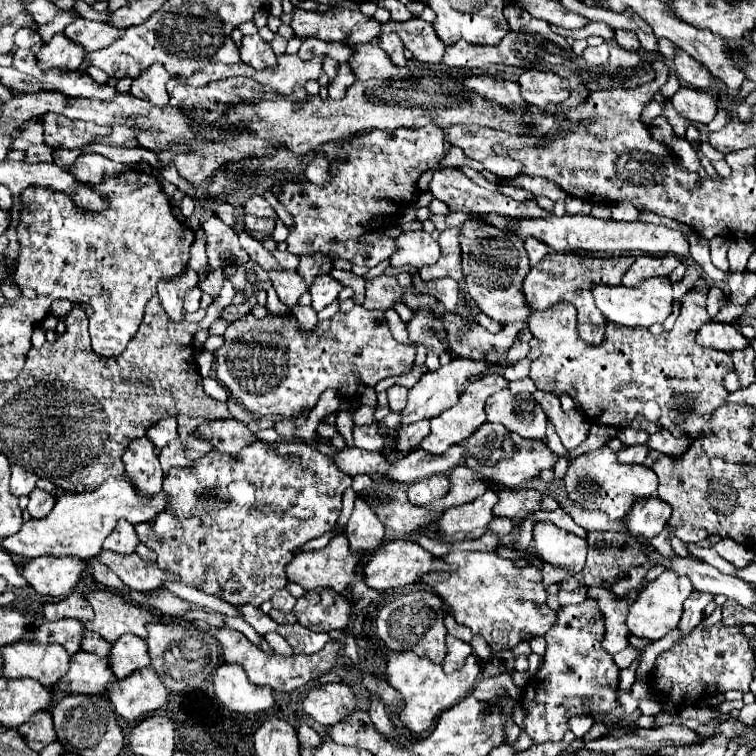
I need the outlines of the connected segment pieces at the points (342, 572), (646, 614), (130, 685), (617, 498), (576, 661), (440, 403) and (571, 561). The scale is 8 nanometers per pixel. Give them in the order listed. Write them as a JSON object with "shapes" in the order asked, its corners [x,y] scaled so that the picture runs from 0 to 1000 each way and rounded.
{"shapes":[[[[446,705],[435,721],[430,726],[422,729],[398,729],[388,737],[385,745],[380,745],[380,766],[388,771],[396,771],[401,779],[417,779],[417,776],[438,776],[446,784],[456,782],[470,763],[472,747],[475,747],[478,737],[475,734],[464,734],[462,729],[462,718],[459,718],[459,708],[456,705]]],[[[880,755],[864,769],[858,769],[845,790],[835,798],[832,803],[832,816],[829,816],[829,829],[837,840],[843,843],[853,843],[853,845],[861,845],[861,848],[869,848],[874,845],[877,840],[882,840],[885,835],[890,835],[901,819],[901,811],[903,811],[903,798],[906,792],[919,782],[917,771],[911,763],[901,763],[896,761],[893,755]]],[[[197,882],[184,885],[160,901],[149,901],[139,917],[147,925],[152,943],[165,954],[181,954],[189,946],[202,943],[224,925],[224,914],[213,896]]],[[[806,591],[771,599],[753,612],[747,626],[747,649],[776,676],[798,676],[806,687],[824,687],[824,679],[848,657],[869,655],[869,628],[853,615],[827,615],[819,612],[816,599]]],[[[774,795],[766,800],[750,800],[737,808],[737,819],[729,827],[726,837],[721,840],[724,858],[718,866],[718,877],[713,888],[700,898],[689,919],[692,935],[692,956],[694,970],[702,975],[705,983],[724,983],[724,980],[745,980],[745,972],[753,967],[753,951],[761,946],[790,946],[790,943],[808,943],[813,948],[824,946],[824,935],[816,927],[819,917],[819,882],[813,888],[813,874],[800,858],[795,856],[800,840],[798,813],[790,806],[790,795]]],[[[604,475],[604,478],[597,478],[594,483],[586,483],[581,485],[578,491],[567,491],[562,493],[552,507],[549,512],[541,515],[541,522],[538,522],[538,538],[528,546],[530,549],[530,560],[546,560],[546,557],[554,557],[560,552],[578,552],[581,546],[586,546],[589,541],[594,541],[597,536],[602,536],[607,520],[612,517],[612,509],[623,501],[623,499],[631,499],[636,493],[642,493],[644,488],[644,475],[634,475],[634,478],[626,478],[626,475]]],[[[710,689],[705,697],[705,718],[716,739],[731,750],[763,758],[774,747],[776,716],[726,689]]]]}

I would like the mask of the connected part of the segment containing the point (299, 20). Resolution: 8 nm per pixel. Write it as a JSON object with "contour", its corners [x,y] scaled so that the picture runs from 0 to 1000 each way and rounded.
{"contour":[[[446,7],[430,17],[414,17],[393,9],[385,36],[396,52],[419,49],[427,54],[456,54],[464,38],[478,28],[488,28],[488,22],[483,22],[475,12],[467,15]]]}

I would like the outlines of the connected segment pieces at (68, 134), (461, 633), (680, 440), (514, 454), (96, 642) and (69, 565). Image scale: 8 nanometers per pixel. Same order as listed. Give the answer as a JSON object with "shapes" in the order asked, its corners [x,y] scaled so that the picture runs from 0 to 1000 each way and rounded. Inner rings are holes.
{"shapes":[[[[62,149],[60,155],[52,155],[52,163],[57,165],[60,189],[65,194],[104,197],[115,187],[134,187],[144,179],[144,168],[131,168],[120,160],[89,157],[78,149]]],[[[591,813],[589,816],[589,829],[591,829],[591,835],[599,840],[599,843],[604,843],[604,845],[610,845],[610,848],[615,848],[615,851],[620,851],[623,848],[623,832],[618,832],[618,829],[612,829],[612,827],[607,827],[597,813]]],[[[882,567],[877,570],[869,570],[858,578],[858,586],[856,586],[861,594],[869,594],[874,599],[882,599],[882,602],[890,602],[890,604],[898,604],[898,599],[909,597],[909,589],[914,589],[914,578],[911,575],[901,575],[901,578],[890,578]]],[[[642,560],[628,570],[628,599],[618,599],[610,607],[610,615],[623,620],[628,631],[639,636],[649,636],[665,642],[671,647],[684,647],[700,642],[716,623],[731,620],[737,602],[724,591],[713,589],[713,583],[692,583],[684,573],[671,573],[660,560]]],[[[112,832],[110,843],[107,843],[107,861],[115,861],[115,864],[126,864],[131,869],[142,869],[147,858],[147,851],[142,851],[136,843],[131,843],[128,837]]],[[[49,737],[33,745],[30,763],[54,787],[86,790],[112,753],[115,742],[104,737]]]]}

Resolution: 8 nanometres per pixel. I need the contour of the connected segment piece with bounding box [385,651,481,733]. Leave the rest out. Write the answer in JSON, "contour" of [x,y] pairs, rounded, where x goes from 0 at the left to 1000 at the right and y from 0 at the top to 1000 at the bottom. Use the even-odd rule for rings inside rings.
{"contour":[[[515,861],[512,882],[509,882],[509,901],[530,919],[533,935],[525,943],[528,954],[544,970],[560,970],[575,959],[581,943],[607,930],[623,914],[623,909],[628,906],[628,898],[634,898],[634,890],[636,890],[636,880],[628,866],[620,866],[610,885],[604,885],[597,893],[589,893],[583,880],[573,877],[565,869],[554,869],[544,861]]]}

